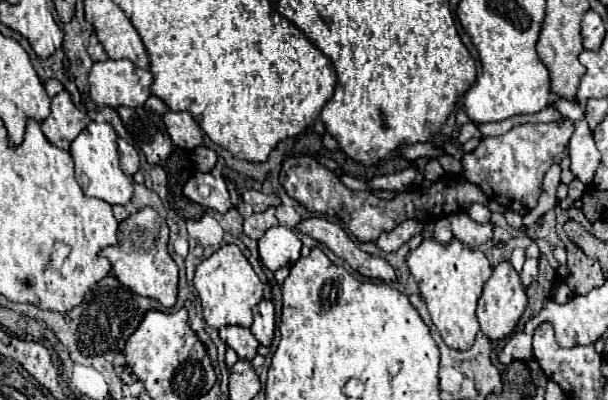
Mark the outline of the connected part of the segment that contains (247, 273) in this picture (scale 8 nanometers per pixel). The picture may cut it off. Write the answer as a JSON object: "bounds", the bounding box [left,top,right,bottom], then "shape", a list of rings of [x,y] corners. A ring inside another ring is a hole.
{"bounds":[193,244,263,328],"shape":[[[225,244],[215,254],[205,258],[195,270],[193,286],[201,298],[203,316],[209,326],[223,328],[223,326],[237,324],[249,328],[253,324],[251,310],[263,298],[263,286],[237,244]]]}

